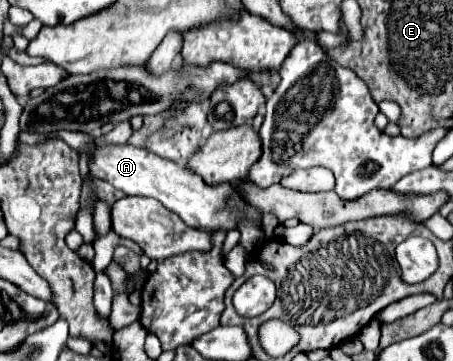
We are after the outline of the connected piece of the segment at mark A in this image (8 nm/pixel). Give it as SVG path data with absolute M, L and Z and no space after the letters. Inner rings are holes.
M91 140L87 158L89 158L89 172L93 178L105 180L113 184L117 190L131 194L131 196L145 196L145 198L159 200L165 208L175 212L191 228L199 228L207 232L221 230L221 228L229 230L229 228L235 228L235 224L231 224L235 216L247 214L253 218L261 218L259 210L241 202L231 192L231 184L207 186L203 184L199 176L195 176L183 164L175 164L171 160L155 156L153 152L147 152L145 148L131 146L131 144L99 146L95 140Z

